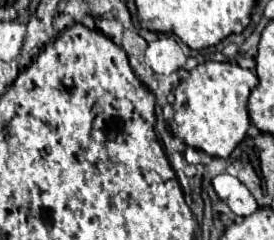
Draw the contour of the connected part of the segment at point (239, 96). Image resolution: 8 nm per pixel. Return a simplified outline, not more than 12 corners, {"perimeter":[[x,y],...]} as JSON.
{"perimeter":[[200,63],[174,91],[172,133],[228,159],[258,77]]}

